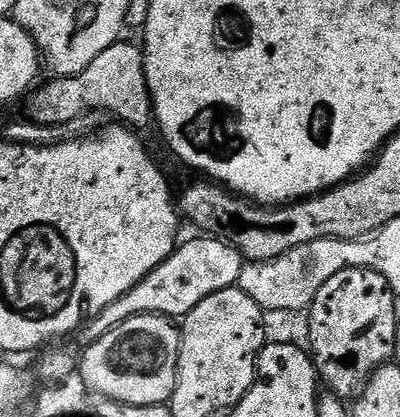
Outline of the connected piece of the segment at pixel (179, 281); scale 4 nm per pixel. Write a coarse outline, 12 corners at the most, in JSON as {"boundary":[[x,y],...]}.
{"boundary":[[209,234],[76,333],[82,346],[133,316],[181,318],[237,285],[237,248]]}

